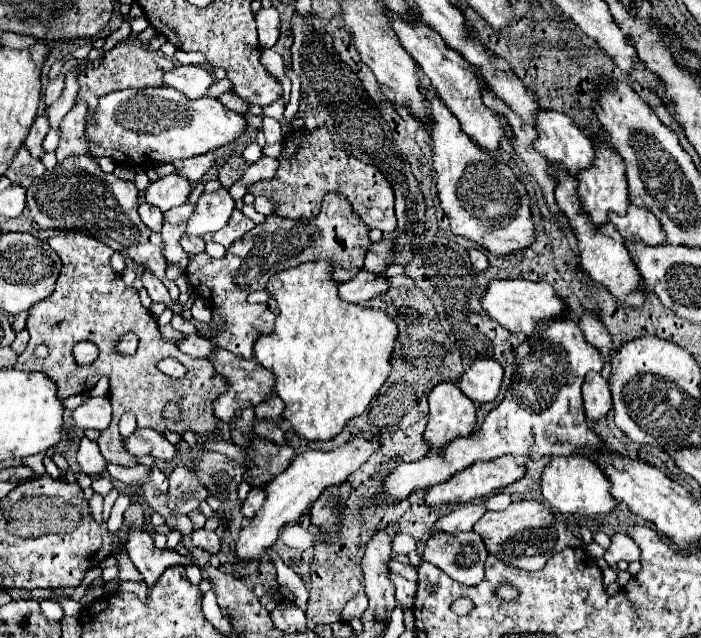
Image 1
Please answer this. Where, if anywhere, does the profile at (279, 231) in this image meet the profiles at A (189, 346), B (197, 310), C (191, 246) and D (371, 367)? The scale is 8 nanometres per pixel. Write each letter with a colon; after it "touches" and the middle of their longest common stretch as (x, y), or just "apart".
A: touches (215, 342)
B: touches (209, 306)
C: touches (196, 253)
D: touches (306, 262)

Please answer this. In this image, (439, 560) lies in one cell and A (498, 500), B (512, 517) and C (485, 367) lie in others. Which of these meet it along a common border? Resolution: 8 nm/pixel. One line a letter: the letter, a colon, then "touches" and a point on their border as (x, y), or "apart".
A: apart
B: touches (482, 539)
C: apart

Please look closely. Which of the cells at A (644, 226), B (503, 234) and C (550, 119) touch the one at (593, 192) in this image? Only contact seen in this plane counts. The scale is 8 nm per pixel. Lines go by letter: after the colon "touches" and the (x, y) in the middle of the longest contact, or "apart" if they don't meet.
A: touches (617, 213)
B: apart
C: touches (594, 158)

